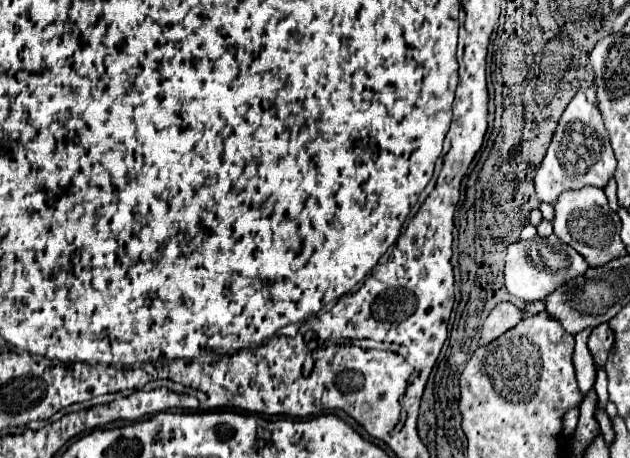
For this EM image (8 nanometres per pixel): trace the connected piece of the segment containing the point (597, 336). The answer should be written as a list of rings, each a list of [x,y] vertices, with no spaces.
[[[598,325],[592,329],[590,333],[590,339],[588,339],[588,347],[592,349],[592,355],[596,359],[596,367],[604,365],[606,363],[606,357],[610,353],[610,347],[612,347],[612,341],[614,341],[614,335],[612,335],[612,329],[608,325]]]

